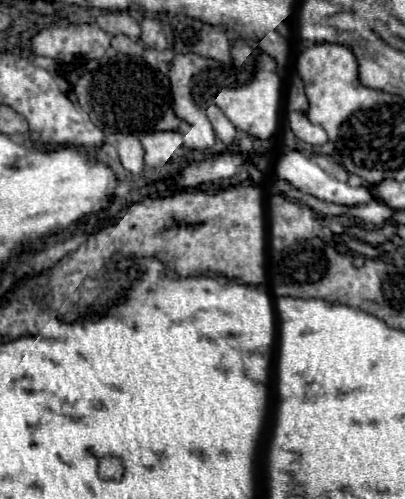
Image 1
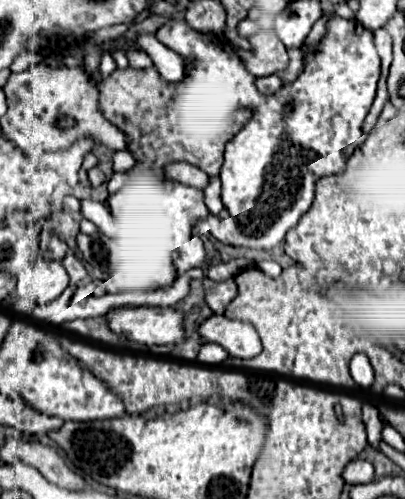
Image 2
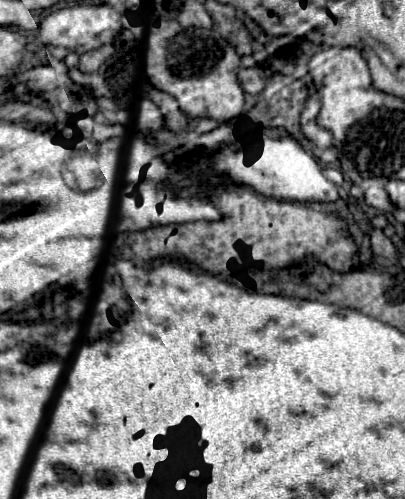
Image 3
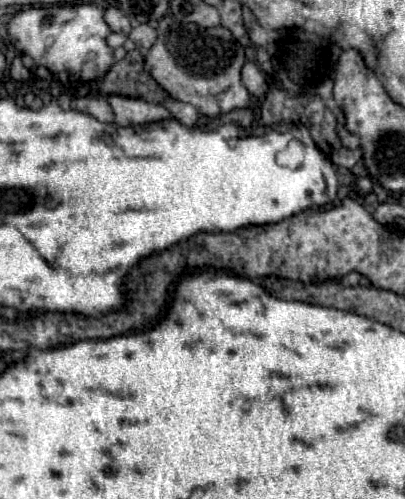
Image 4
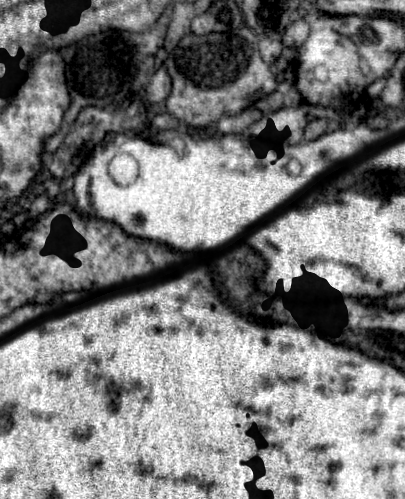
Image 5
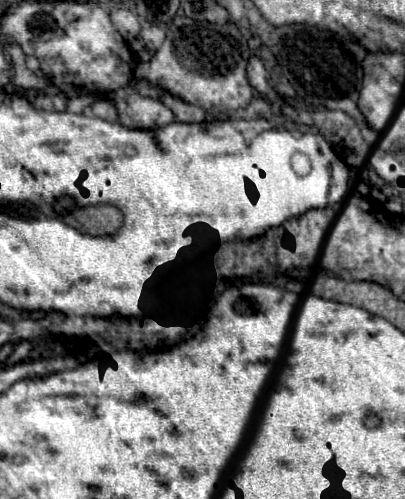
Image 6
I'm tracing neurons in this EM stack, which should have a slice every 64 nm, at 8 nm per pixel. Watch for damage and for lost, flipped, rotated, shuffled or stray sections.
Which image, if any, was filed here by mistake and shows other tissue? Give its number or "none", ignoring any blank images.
2

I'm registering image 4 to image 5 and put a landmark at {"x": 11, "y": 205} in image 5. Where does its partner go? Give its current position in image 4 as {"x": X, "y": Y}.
{"x": 398, "y": 195}

